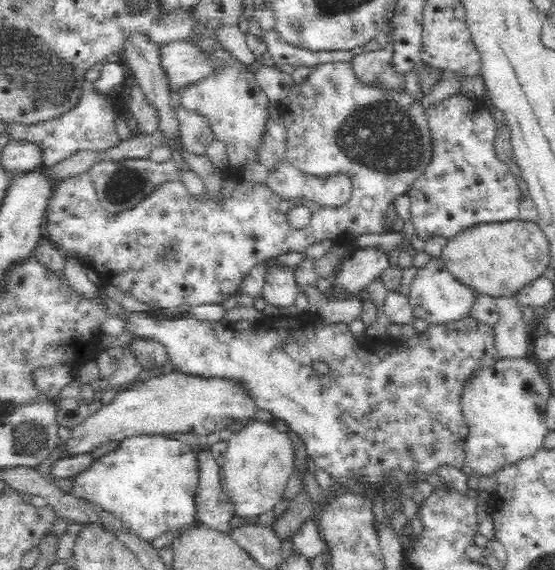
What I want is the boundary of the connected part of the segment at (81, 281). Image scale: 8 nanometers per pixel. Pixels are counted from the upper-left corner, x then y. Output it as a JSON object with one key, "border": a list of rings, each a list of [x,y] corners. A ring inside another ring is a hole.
{"border":[[[75,258],[65,259],[65,279],[69,287],[71,287],[79,297],[87,301],[97,301],[98,299],[100,305],[104,307],[104,312],[107,316],[116,315],[116,317],[122,321],[124,333],[135,335],[135,337],[138,338],[149,338],[163,345],[168,353],[170,368],[174,368],[187,376],[201,377],[207,380],[235,382],[235,385],[239,386],[249,396],[250,401],[255,404],[257,410],[265,409],[265,411],[269,411],[277,420],[283,419],[283,421],[287,423],[288,427],[301,438],[308,457],[313,459],[313,463],[317,465],[318,469],[327,471],[327,473],[331,475],[331,478],[340,485],[353,486],[357,482],[358,485],[363,485],[363,488],[367,488],[368,493],[372,495],[377,493],[377,491],[390,488],[391,485],[400,487],[405,481],[410,483],[411,486],[414,486],[414,484],[418,482],[417,480],[413,479],[413,481],[408,481],[406,479],[406,473],[412,469],[419,470],[421,473],[427,473],[433,471],[439,464],[449,464],[460,469],[463,457],[461,445],[464,444],[463,438],[468,432],[468,427],[461,413],[459,403],[463,386],[467,383],[467,379],[473,371],[481,368],[489,368],[501,359],[494,348],[493,328],[468,315],[460,320],[448,321],[442,324],[429,324],[425,331],[421,331],[421,333],[416,332],[415,335],[409,337],[407,340],[397,340],[393,345],[375,345],[375,347],[371,347],[371,349],[361,349],[347,324],[333,323],[333,325],[325,325],[321,317],[319,317],[317,313],[311,313],[311,311],[298,311],[290,317],[285,317],[281,319],[281,321],[273,321],[273,323],[269,323],[269,325],[265,325],[265,327],[255,327],[253,325],[252,328],[234,330],[231,326],[223,326],[220,320],[210,322],[187,315],[158,319],[157,316],[149,316],[148,312],[129,311],[129,309],[125,309],[123,305],[119,305],[119,303],[115,303],[113,299],[109,299],[105,294],[105,289],[97,286],[95,282],[89,279],[84,266]],[[319,361],[325,363],[325,365],[329,365],[329,371],[327,371],[327,373],[317,373],[317,371],[313,369],[313,363],[319,363]]]}

